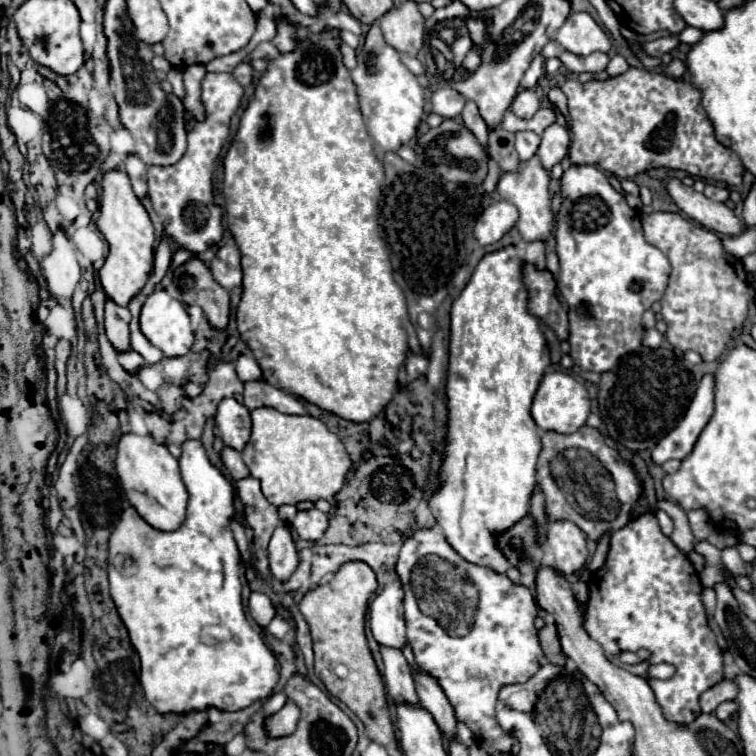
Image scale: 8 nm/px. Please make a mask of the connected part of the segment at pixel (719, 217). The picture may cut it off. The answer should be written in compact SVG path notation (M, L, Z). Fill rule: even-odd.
M677 178L669 180L667 190L669 190L671 198L675 200L675 204L689 218L703 224L707 230L721 232L721 234L727 234L727 236L741 234L743 228L739 226L739 218L725 204L709 200L705 194L695 192L689 186L683 186L681 180L677 180Z

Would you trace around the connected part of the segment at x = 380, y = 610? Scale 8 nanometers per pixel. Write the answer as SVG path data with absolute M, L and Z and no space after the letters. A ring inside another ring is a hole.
M395 576L395 582L385 586L383 592L369 606L371 634L379 646L395 646L403 650L407 644L405 620L403 620L403 588Z

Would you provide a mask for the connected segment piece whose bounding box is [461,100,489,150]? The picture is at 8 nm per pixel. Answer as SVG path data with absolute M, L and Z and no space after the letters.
M467 100L465 108L461 112L461 118L463 118L463 124L475 134L477 142L487 150L487 134L489 134L489 130L487 130L487 124L483 122L483 118L479 116L479 110L477 110L475 102Z

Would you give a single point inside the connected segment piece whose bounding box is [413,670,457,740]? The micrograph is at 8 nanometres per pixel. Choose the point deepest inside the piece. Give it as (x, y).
(432, 698)

